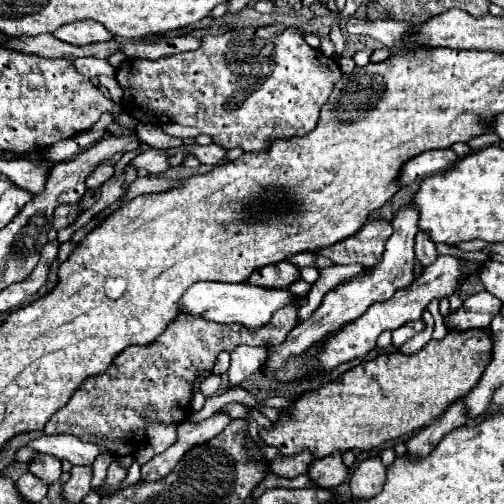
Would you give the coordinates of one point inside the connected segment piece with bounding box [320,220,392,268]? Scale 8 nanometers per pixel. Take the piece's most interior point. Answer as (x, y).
(366, 246)

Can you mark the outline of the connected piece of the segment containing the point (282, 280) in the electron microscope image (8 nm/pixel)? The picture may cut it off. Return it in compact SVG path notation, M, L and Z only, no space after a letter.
M284 260L280 264L270 264L270 266L264 266L256 272L252 272L248 284L256 284L260 288L286 288L292 282L296 282L298 278L300 278L298 268Z

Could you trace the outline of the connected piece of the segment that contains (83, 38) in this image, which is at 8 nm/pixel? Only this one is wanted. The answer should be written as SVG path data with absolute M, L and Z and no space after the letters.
M78 20L72 24L64 24L54 34L58 36L58 40L64 40L72 46L88 46L112 38L112 34L100 22L94 20Z

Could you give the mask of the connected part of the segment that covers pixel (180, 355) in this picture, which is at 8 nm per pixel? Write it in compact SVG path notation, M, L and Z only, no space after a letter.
M280 308L280 312L272 314L270 324L264 324L264 328L258 328L256 332L244 332L240 324L216 324L216 322L206 322L202 318L192 318L192 316L178 316L168 324L168 328L148 346L128 346L122 354L118 354L112 364L108 366L106 372L88 378L82 388L70 398L70 402L58 410L48 424L44 426L44 434L72 434L80 438L82 442L94 442L100 446L102 454L112 454L116 458L120 456L134 456L142 446L148 444L146 438L146 426L148 422L160 422L160 424L180 424L188 418L190 412L180 412L188 410L190 400L192 400L192 384L194 380L210 372L216 364L216 358L222 350L232 352L240 344L248 346L276 346L282 344L288 332L300 322L298 318L298 308Z

